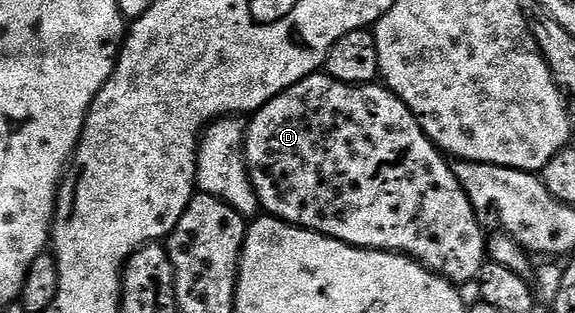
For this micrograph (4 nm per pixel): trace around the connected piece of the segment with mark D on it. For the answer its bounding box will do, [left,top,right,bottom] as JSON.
[242,73,488,285]

